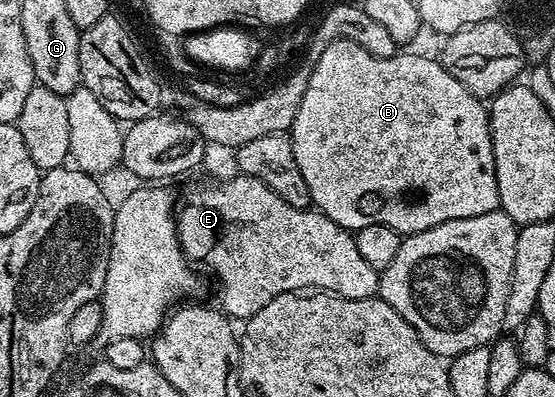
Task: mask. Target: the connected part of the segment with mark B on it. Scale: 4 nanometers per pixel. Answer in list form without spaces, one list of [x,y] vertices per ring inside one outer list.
[[[333,41],[319,55],[319,63],[311,71],[311,79],[307,83],[307,91],[303,95],[303,103],[299,103],[299,111],[295,115],[295,123],[291,130],[291,140],[295,151],[295,163],[299,163],[299,171],[303,171],[303,179],[307,179],[310,202],[339,227],[356,231],[363,227],[382,225],[391,227],[402,235],[427,231],[439,223],[447,223],[451,219],[467,219],[475,215],[487,215],[500,206],[497,176],[495,175],[495,155],[493,140],[489,130],[489,110],[482,98],[476,97],[455,75],[448,73],[441,66],[440,60],[420,57],[417,53],[398,52],[396,57],[379,59],[371,55],[362,45],[354,41]]]

